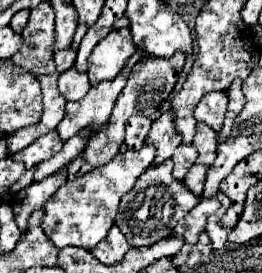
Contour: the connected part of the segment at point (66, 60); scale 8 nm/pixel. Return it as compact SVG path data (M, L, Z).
M71 48L57 50L55 52L55 64L59 66L59 72L69 70L73 66L73 62L75 62L75 56L77 56L77 50L71 50Z

